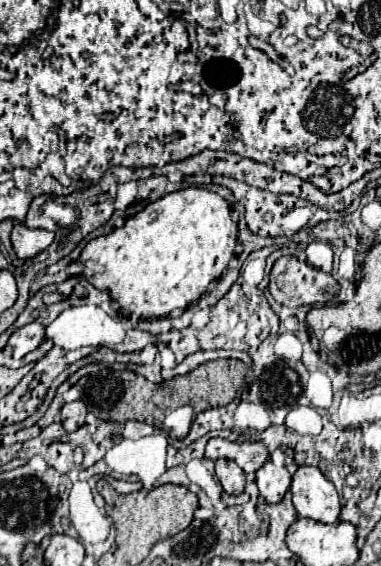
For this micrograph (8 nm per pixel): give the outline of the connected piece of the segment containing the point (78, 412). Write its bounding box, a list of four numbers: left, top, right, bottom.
[61,400,87,432]

